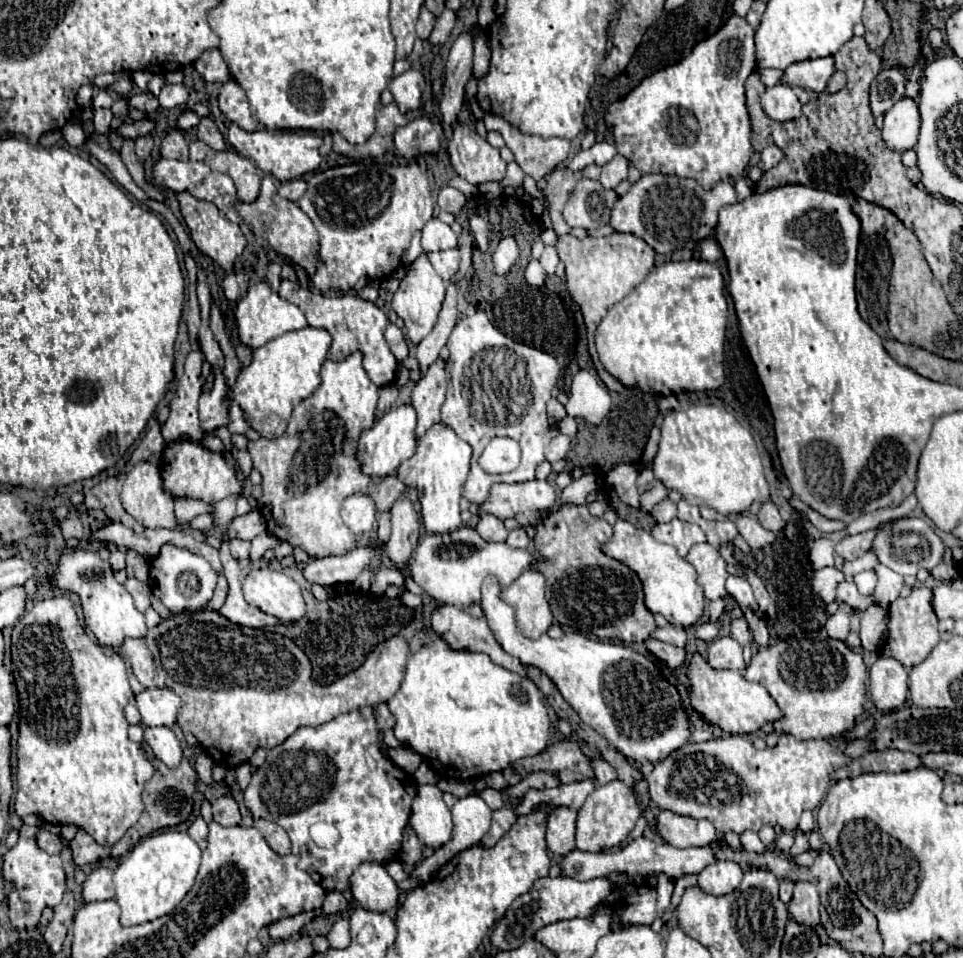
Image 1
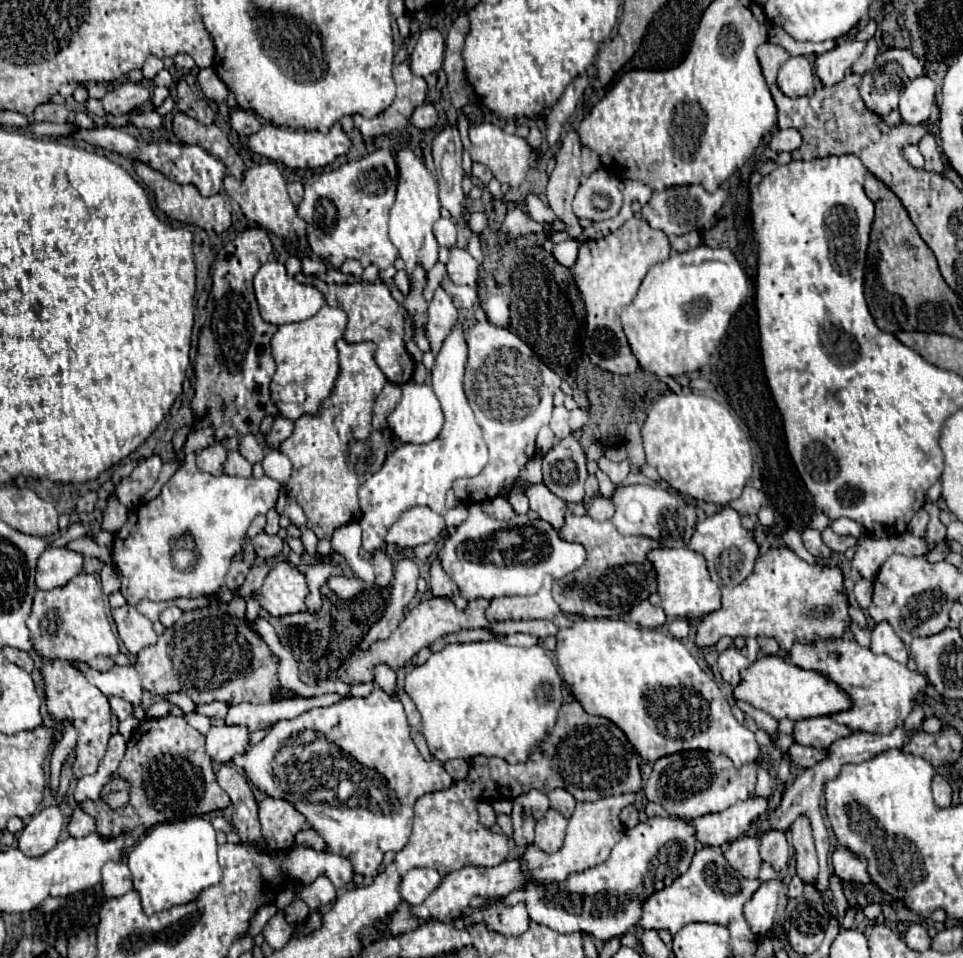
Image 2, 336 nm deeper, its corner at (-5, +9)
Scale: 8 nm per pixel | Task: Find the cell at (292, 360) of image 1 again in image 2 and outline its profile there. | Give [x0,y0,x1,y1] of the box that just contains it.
[270,305,346,419]

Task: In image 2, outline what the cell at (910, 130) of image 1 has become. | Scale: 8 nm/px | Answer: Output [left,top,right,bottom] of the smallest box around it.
[900,75,936,125]

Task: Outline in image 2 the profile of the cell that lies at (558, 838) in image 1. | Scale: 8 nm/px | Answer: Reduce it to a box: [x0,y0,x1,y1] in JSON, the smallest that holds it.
[534,809,566,853]

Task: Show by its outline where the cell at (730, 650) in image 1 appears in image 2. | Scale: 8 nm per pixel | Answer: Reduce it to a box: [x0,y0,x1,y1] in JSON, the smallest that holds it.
[718,647,750,687]

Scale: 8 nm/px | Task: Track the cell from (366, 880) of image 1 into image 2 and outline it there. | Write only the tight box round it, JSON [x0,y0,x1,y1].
[400,867,442,905]

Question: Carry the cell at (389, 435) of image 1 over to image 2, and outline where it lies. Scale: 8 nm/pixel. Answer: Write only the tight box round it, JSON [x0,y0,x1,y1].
[388,381,444,443]

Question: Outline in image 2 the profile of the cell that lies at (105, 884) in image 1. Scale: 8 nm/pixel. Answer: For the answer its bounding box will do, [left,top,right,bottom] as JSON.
[102,861,132,897]

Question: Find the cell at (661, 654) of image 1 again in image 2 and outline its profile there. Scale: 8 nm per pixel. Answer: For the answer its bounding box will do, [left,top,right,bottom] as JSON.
[696,547,850,653]

